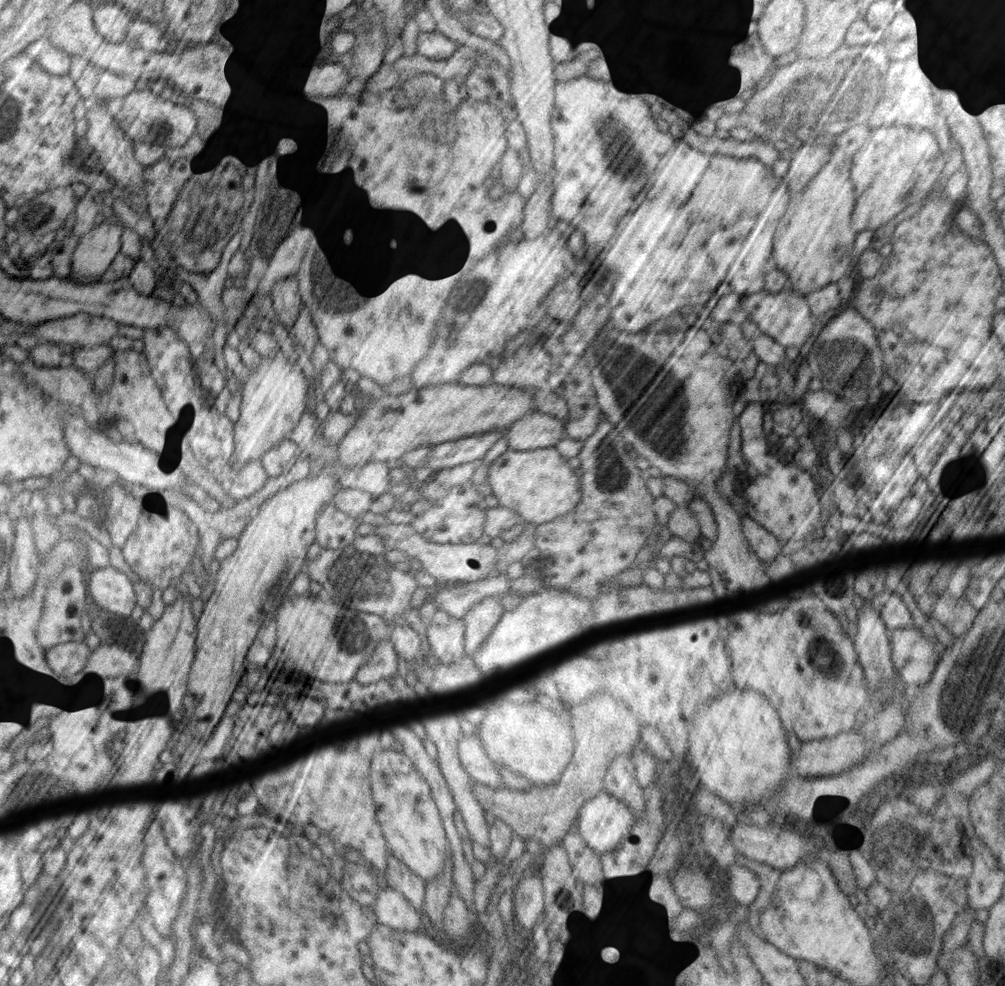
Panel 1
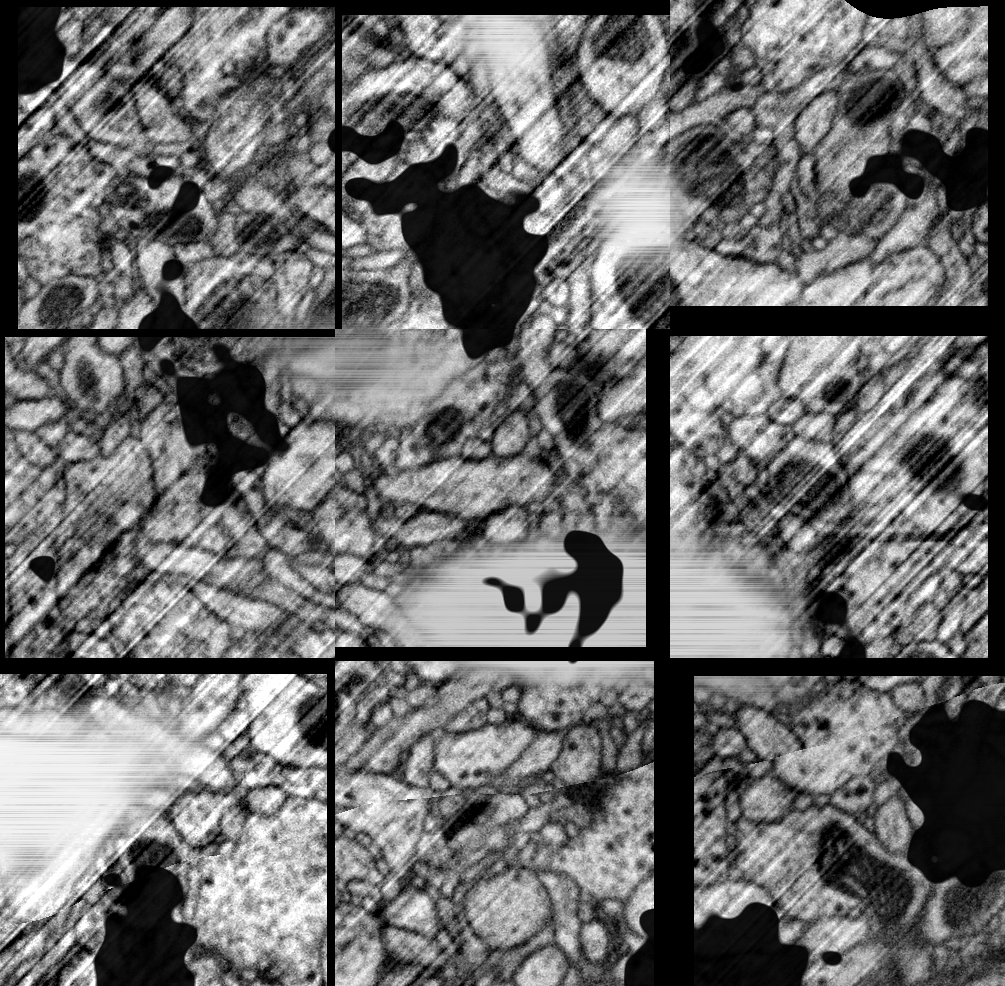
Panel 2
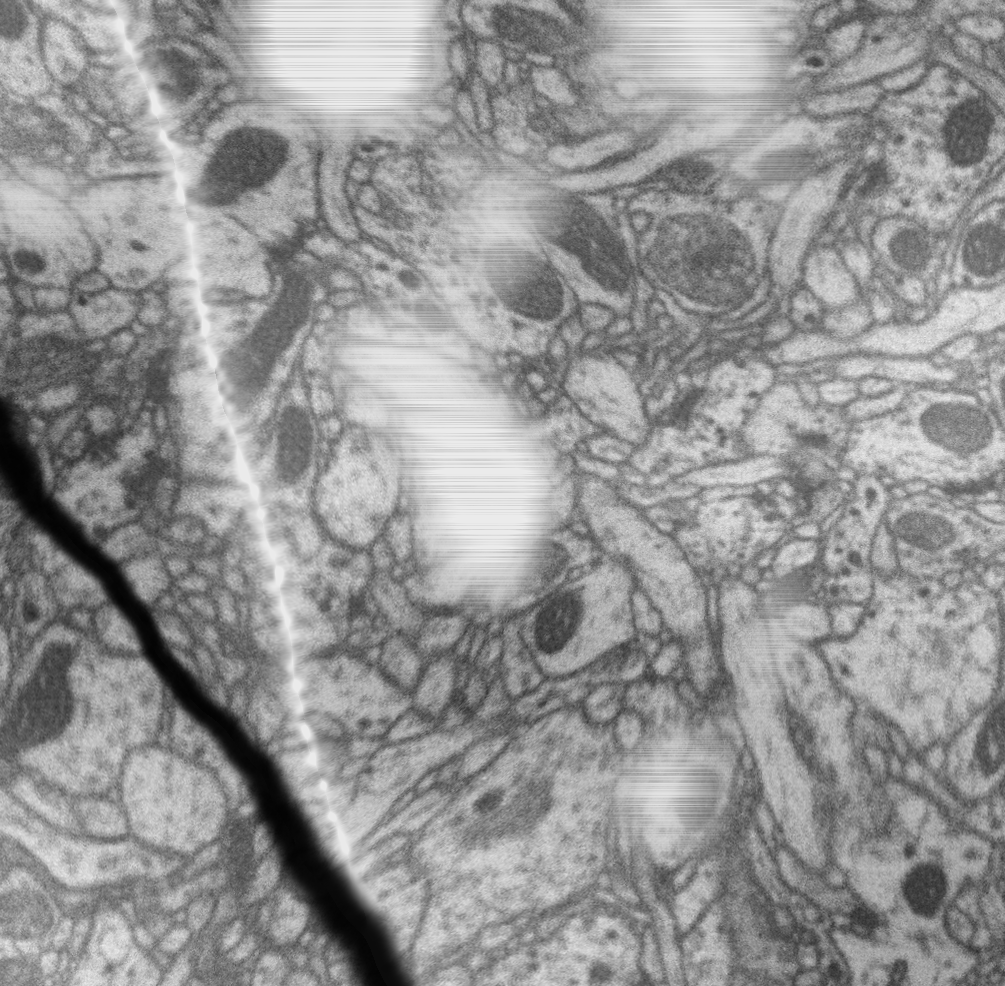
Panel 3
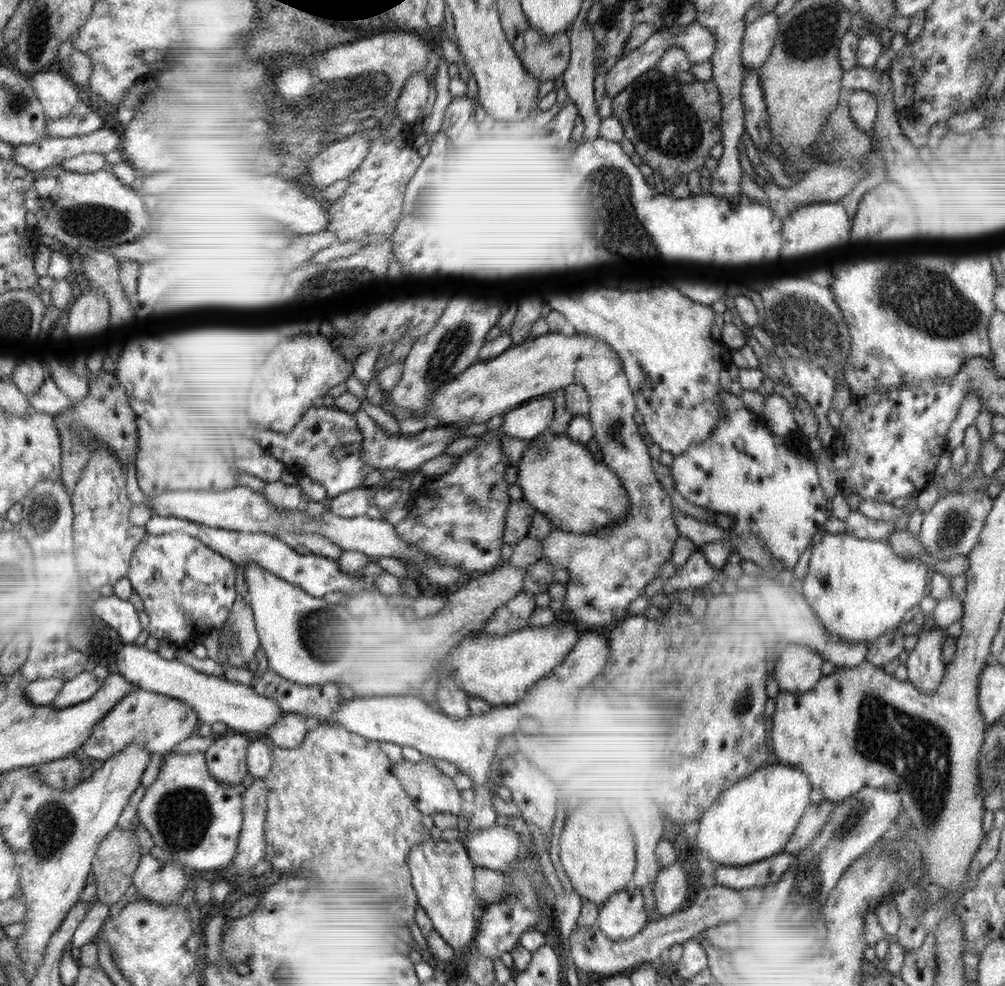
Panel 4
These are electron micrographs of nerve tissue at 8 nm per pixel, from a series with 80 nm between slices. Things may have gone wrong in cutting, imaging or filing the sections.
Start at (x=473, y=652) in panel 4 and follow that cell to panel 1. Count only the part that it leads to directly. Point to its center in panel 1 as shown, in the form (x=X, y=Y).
(x=547, y=621)

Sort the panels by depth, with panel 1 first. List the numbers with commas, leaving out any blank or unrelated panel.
1, 3, 2, 4

